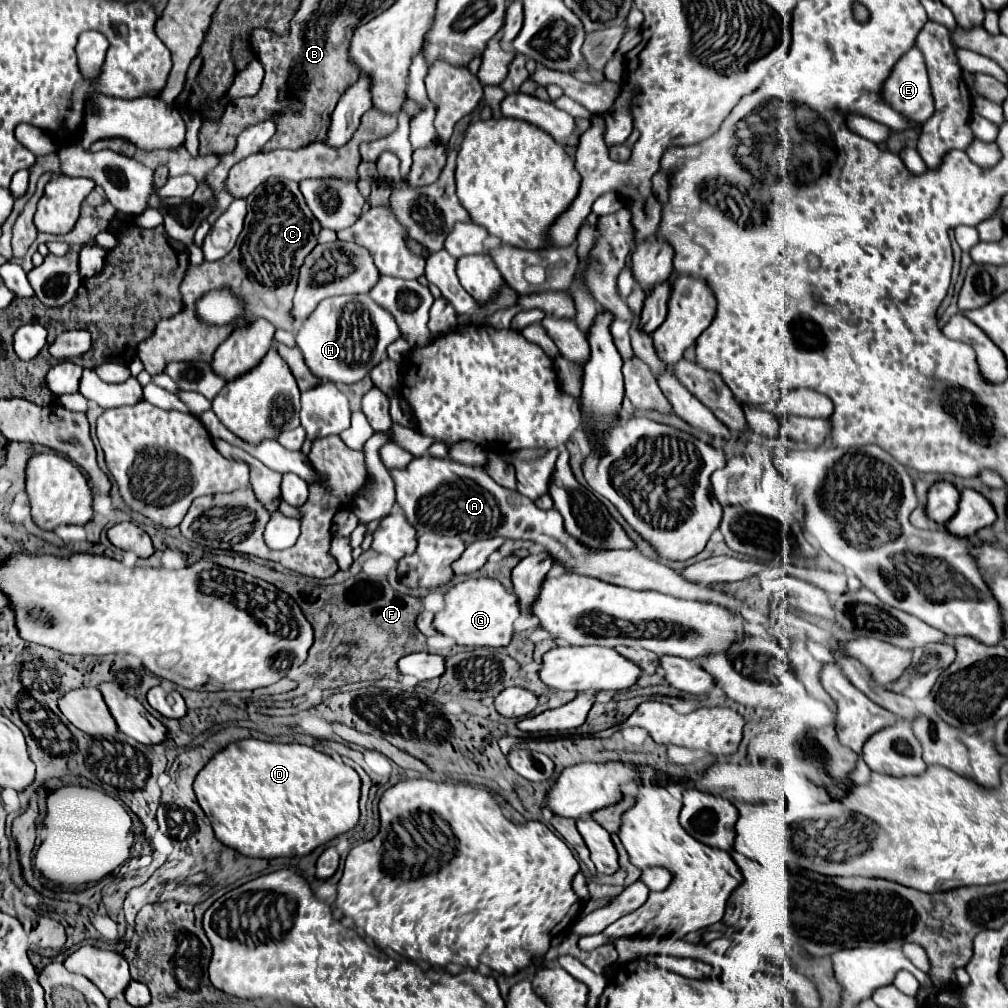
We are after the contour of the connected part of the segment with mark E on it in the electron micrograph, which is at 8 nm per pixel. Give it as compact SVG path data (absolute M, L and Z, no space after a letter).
M917 47L909 49L895 63L889 77L883 81L881 97L911 122L922 123L931 117L933 97L925 61Z

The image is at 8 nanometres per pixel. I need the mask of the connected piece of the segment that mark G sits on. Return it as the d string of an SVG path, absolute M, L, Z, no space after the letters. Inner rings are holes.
M471 577L455 583L445 593L445 609L435 615L435 629L453 637L459 645L473 647L503 647L511 641L513 623L519 617L517 595L509 593L501 581L491 577Z

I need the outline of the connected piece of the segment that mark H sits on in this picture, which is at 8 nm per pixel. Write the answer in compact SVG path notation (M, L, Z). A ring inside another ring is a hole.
M367 293L339 295L323 299L303 321L297 333L297 347L301 349L309 369L319 379L333 383L357 383L385 357L387 345L399 337L399 325L391 319L391 313L387 313L381 305L375 305Z

